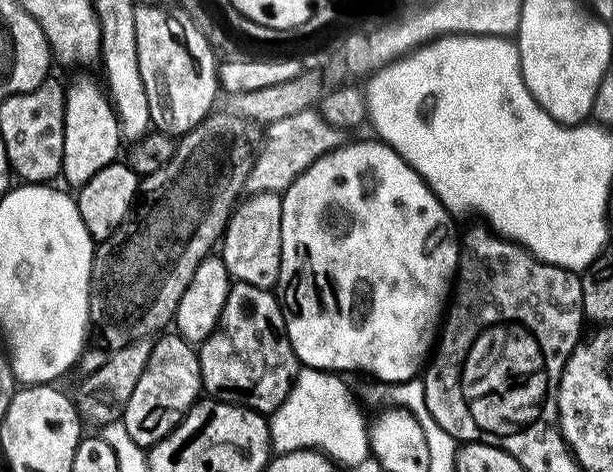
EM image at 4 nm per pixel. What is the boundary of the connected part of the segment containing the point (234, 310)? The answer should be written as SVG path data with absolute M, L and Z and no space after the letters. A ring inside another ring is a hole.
M247 283L231 284L215 329L199 344L197 350L203 390L212 397L226 396L229 402L250 407L259 414L273 414L281 403L279 395L275 394L275 387L289 388L292 377L297 376L300 370L293 349L288 345L284 346L283 327L284 311L273 290L262 290L258 286L249 286ZM252 319L254 319L254 327L249 324Z

